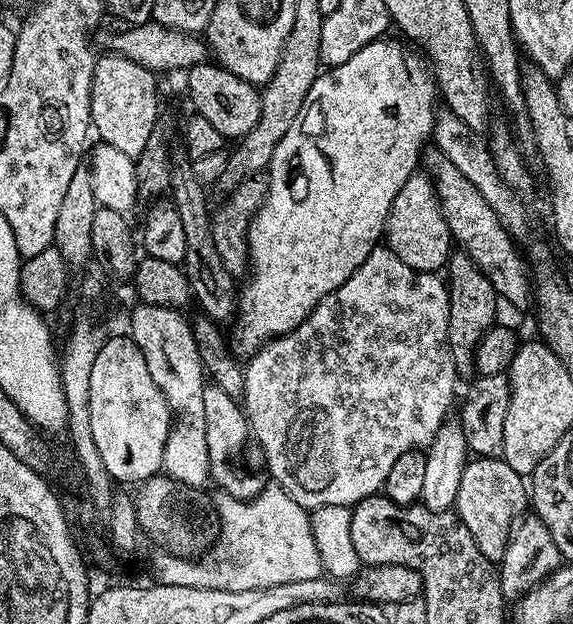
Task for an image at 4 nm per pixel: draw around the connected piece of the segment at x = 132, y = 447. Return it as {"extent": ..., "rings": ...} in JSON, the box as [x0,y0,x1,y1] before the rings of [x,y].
{"extent":[89,335,171,486],"rings":[[[110,335],[102,344],[91,366],[89,413],[91,414],[91,438],[95,438],[99,458],[113,481],[125,486],[131,486],[129,484],[137,486],[141,481],[149,480],[162,471],[161,458],[166,436],[169,433],[171,413],[159,386],[155,386],[151,378],[151,370],[147,370],[147,362],[139,346],[135,346],[135,342],[128,335]]]}

